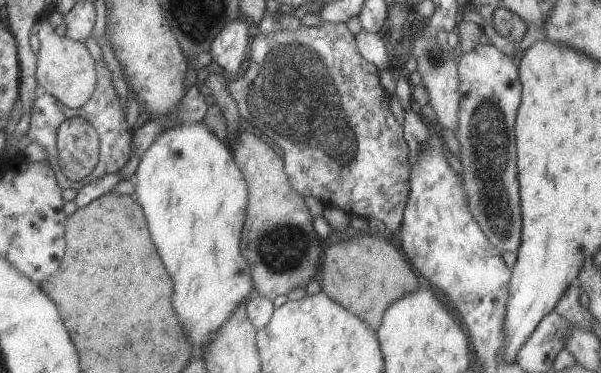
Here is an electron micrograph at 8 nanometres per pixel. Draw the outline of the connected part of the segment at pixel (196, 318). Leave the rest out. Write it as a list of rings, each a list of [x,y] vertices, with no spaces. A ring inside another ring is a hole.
[[[203,122],[173,126],[156,137],[141,157],[133,177],[133,197],[145,210],[153,242],[175,282],[173,308],[193,350],[206,347],[232,312],[245,303],[255,290],[250,266],[241,248],[248,207],[248,184],[236,165],[230,144],[219,140]]]

